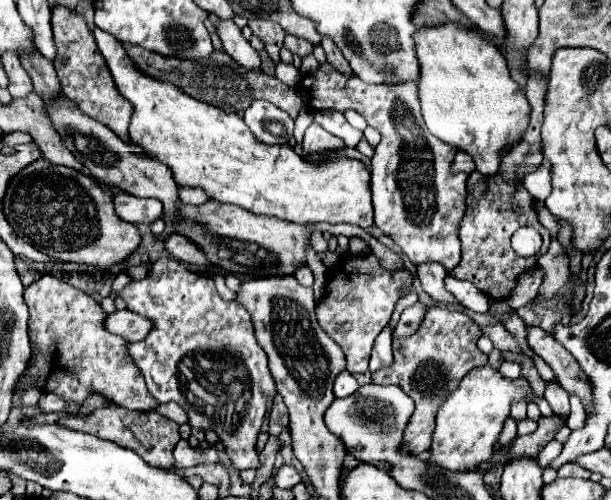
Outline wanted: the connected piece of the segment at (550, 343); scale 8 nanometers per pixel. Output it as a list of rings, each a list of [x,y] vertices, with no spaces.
[[[528,325],[526,341],[528,341],[528,347],[552,367],[560,385],[568,393],[578,395],[586,407],[586,401],[590,401],[590,389],[586,389],[586,375],[582,373],[582,369],[578,369],[578,363],[574,361],[574,357],[566,349],[562,349],[562,345],[558,345],[558,341],[546,331],[542,331],[540,327]]]

